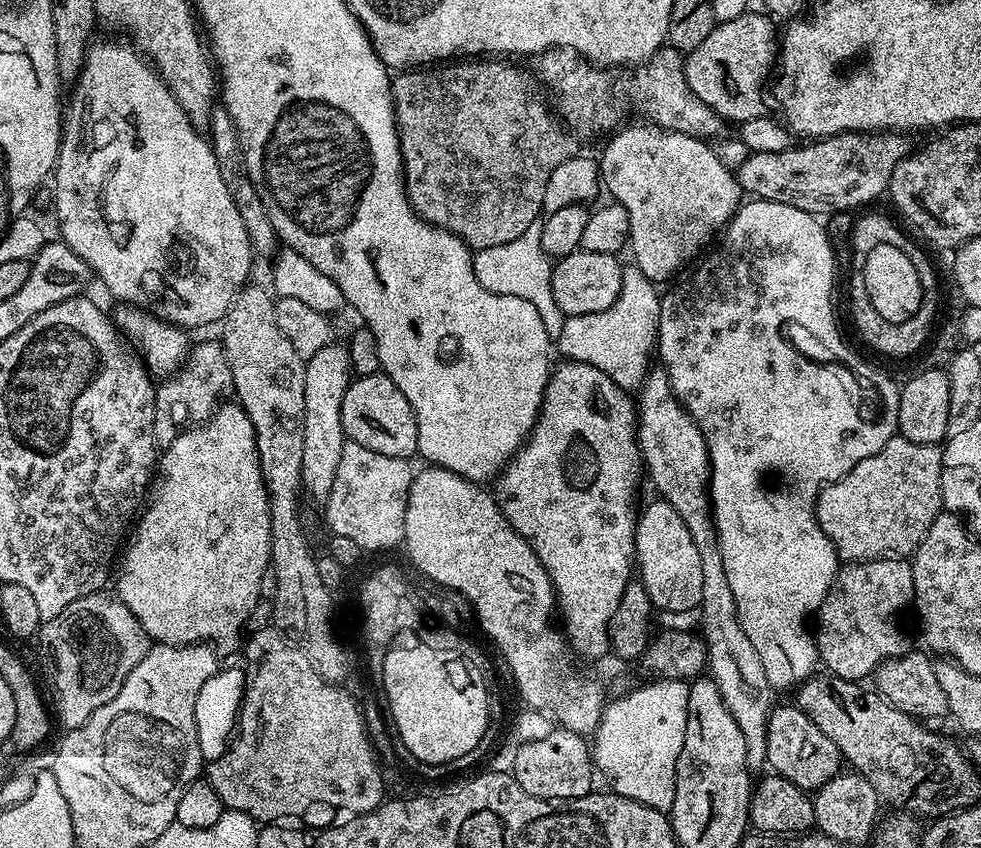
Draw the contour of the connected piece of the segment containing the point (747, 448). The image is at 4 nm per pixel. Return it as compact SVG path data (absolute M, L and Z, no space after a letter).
M752 198L741 203L739 210L732 215L723 229L719 237L720 245L718 240L715 247L699 261L701 264L697 263L691 269L693 272L685 280L677 279L671 285L673 288L668 293L663 293L660 302L660 324L656 327L656 348L658 360L661 360L659 363L667 373L673 393L689 415L696 420L708 447L711 464L711 510L717 528L717 540L722 550L722 566L726 566L726 578L734 594L736 613L740 615L742 630L746 630L746 638L750 638L754 651L762 661L762 670L766 670L766 678L774 690L795 689L818 668L816 641L810 631L810 621L819 612L830 586L836 581L838 557L830 538L826 538L822 526L818 526L816 521L816 496L825 484L841 480L851 468L858 466L862 458L878 454L878 450L882 450L882 446L886 446L886 442L890 442L890 438L898 432L898 384L886 373L875 372L858 353L851 352L844 345L838 329L824 328L820 320L804 329L799 310L792 308L792 295L795 294L796 288L820 288L824 296L832 292L832 244L820 224L823 223L806 210L798 210L795 206L786 206L782 202Z

